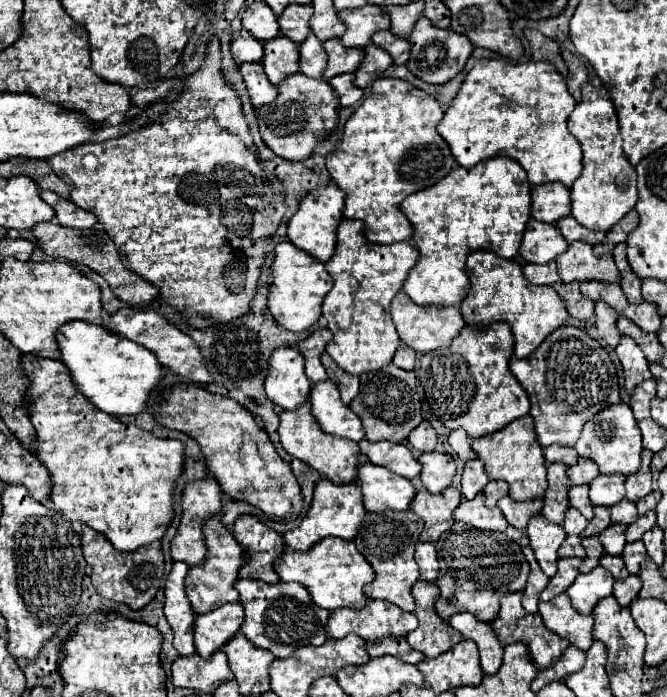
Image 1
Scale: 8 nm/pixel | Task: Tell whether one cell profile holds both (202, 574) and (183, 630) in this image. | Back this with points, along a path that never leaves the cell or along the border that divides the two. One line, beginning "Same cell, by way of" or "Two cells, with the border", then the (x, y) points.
Two cells, with the border (189, 567), (188, 574), (184, 579), (184, 583), (186, 595), (190, 600), (190, 605), (192, 606), (192, 609), (194, 610), (195, 614)

